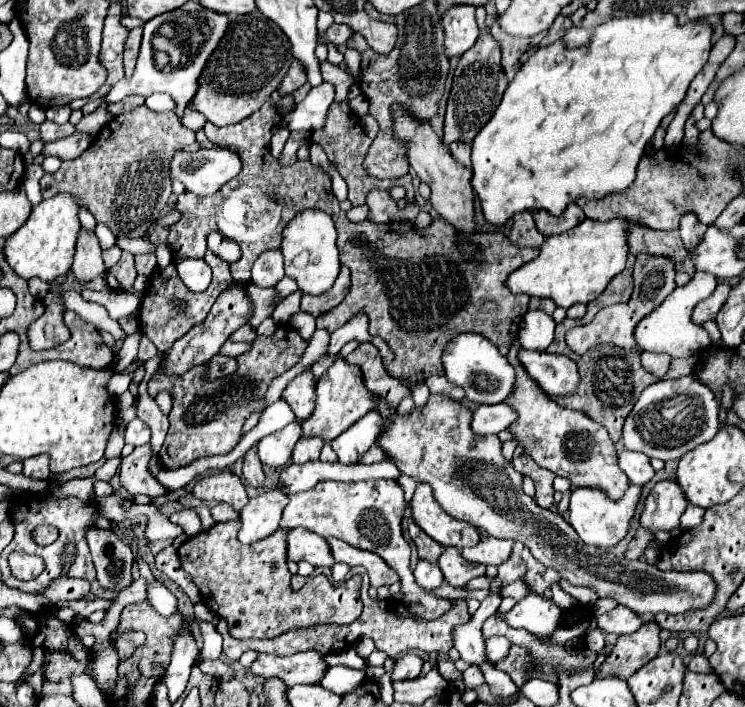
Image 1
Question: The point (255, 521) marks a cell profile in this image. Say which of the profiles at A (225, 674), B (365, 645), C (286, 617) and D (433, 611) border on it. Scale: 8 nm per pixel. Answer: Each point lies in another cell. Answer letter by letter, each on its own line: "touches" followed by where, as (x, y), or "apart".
A: apart
B: apart
C: touches (252, 542)
D: touches (282, 511)

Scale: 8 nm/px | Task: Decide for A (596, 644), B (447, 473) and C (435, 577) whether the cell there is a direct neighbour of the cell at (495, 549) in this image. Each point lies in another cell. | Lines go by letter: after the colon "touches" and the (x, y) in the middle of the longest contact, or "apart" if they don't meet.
A: apart
B: touches (501, 538)
C: apart

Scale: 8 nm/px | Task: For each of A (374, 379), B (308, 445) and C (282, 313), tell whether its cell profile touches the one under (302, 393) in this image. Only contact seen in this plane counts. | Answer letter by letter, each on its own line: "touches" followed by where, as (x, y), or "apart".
A: apart
B: apart
C: apart

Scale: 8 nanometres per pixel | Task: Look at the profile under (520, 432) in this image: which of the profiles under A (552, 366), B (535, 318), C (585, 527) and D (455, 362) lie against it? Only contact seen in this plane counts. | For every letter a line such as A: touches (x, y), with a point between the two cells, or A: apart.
A: touches (531, 376)
B: touches (519, 341)
C: touches (603, 491)
D: touches (514, 377)

